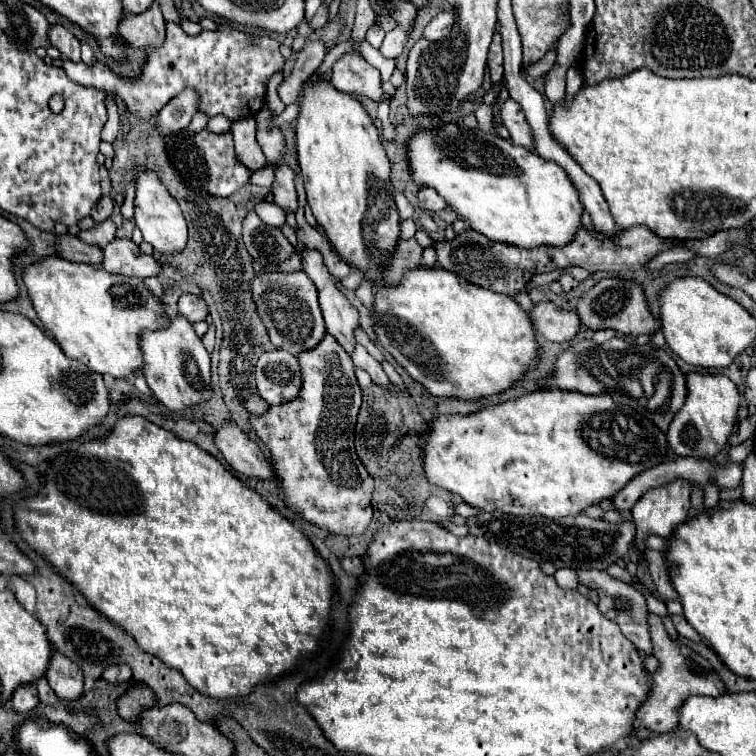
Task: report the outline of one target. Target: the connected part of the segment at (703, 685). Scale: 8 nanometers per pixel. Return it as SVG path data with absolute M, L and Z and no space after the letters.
M651 614L649 624L651 624L653 656L661 662L661 666L655 674L651 674L653 690L651 690L651 696L647 698L647 702L639 708L637 720L641 720L645 724L645 728L649 728L649 730L665 734L665 732L673 732L679 726L679 708L683 706L683 702L689 696L693 696L693 694L721 696L721 694L725 694L725 684L719 680L717 672L703 656L699 656L697 652L687 648L683 642L673 642L671 638L667 638L663 620L659 616Z

